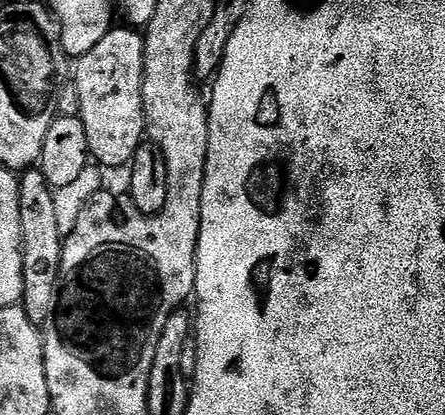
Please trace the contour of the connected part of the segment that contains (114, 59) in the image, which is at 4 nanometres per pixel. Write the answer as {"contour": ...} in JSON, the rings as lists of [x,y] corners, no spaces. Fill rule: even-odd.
{"contour":[[[117,25],[107,33],[107,37],[103,37],[103,41],[99,41],[99,45],[95,45],[95,49],[91,49],[91,53],[76,60],[75,82],[81,110],[79,117],[83,121],[83,129],[87,129],[89,154],[102,168],[124,168],[129,165],[146,138],[143,113],[144,56],[144,34],[128,25]]]}

